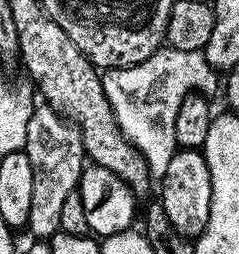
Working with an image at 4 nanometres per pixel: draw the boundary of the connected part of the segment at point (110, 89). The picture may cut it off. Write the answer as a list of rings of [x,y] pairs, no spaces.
[[[170,45],[164,46],[162,49],[153,53],[153,57],[149,57],[145,61],[141,61],[137,65],[132,67],[113,67],[102,72],[103,76],[103,88],[105,89],[105,97],[109,101],[109,105],[113,109],[115,114],[115,120],[117,125],[121,129],[121,133],[126,137],[131,144],[136,147],[141,153],[141,157],[145,161],[145,165],[149,169],[149,173],[152,177],[162,177],[165,173],[165,169],[169,169],[169,161],[173,161],[175,152],[177,150],[175,146],[175,134],[173,133],[173,124],[177,122],[177,109],[181,109],[181,101],[185,101],[185,97],[192,93],[198,93],[200,95],[206,95],[208,97],[214,96],[214,91],[218,92],[221,87],[221,75],[216,71],[214,67],[209,65],[209,61],[205,58],[202,51],[186,51],[185,49],[173,49]]]

